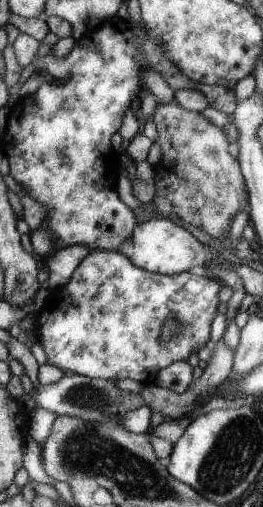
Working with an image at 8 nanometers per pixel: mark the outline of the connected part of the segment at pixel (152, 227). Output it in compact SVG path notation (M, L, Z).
M159 216L151 217L136 225L131 242L133 244L132 263L142 269L162 275L190 271L195 266L207 268L212 265L215 258L211 248L193 237L187 229Z

